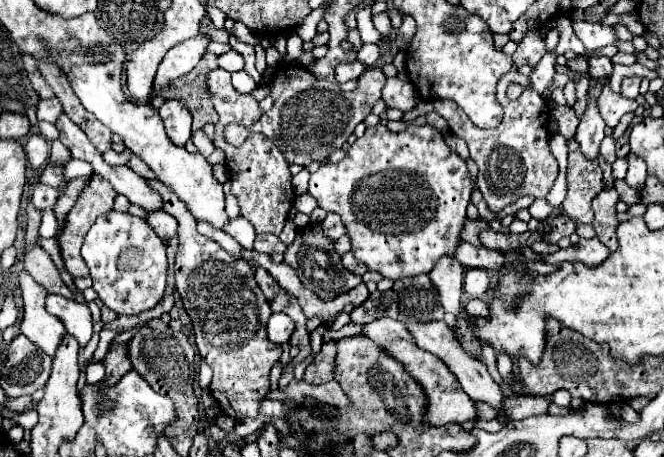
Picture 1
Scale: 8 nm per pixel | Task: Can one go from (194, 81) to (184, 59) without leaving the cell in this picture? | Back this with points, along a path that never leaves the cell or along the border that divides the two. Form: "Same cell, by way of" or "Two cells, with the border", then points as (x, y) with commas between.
Two cells, with the border (166, 89), (173, 80), (187, 75), (195, 66), (198, 66), (200, 59), (207, 52)

